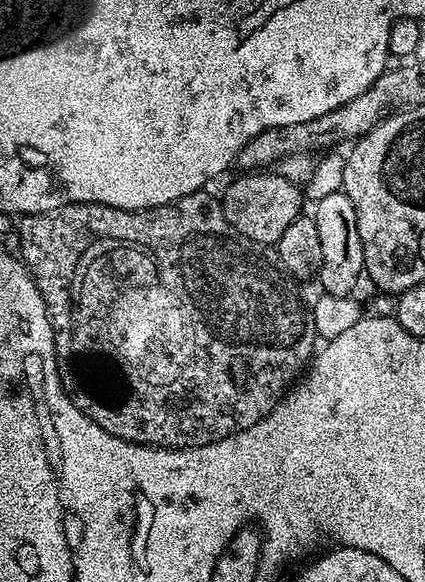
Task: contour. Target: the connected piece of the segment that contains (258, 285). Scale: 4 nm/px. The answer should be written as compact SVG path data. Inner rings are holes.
M207 189L196 190L170 204L149 210L115 210L97 202L72 202L45 214L25 214L19 219L18 254L42 292L42 300L48 309L56 345L56 363L64 391L87 418L94 420L98 428L106 428L110 436L118 436L140 446L170 450L187 450L190 446L217 442L219 438L237 434L261 422L284 397L293 381L292 374L299 375L313 357L312 342L317 341L316 331L312 329L306 302L304 306L296 291L296 279L284 271L284 265L272 246L239 234L226 220L221 199L208 193Z

